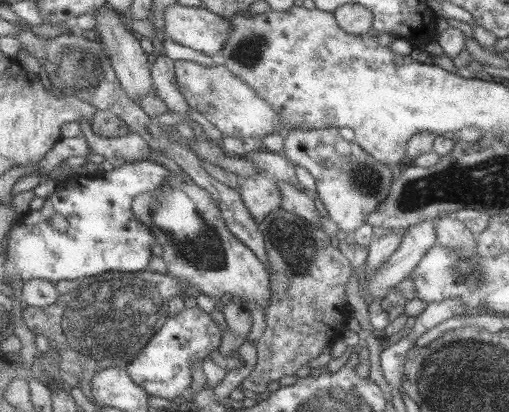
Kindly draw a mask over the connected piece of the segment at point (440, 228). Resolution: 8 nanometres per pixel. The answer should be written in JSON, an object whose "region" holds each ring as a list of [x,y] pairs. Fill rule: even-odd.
{"region":[[[441,215],[435,222],[436,244],[447,249],[473,249],[476,240],[472,233],[453,217],[453,215]]]}

